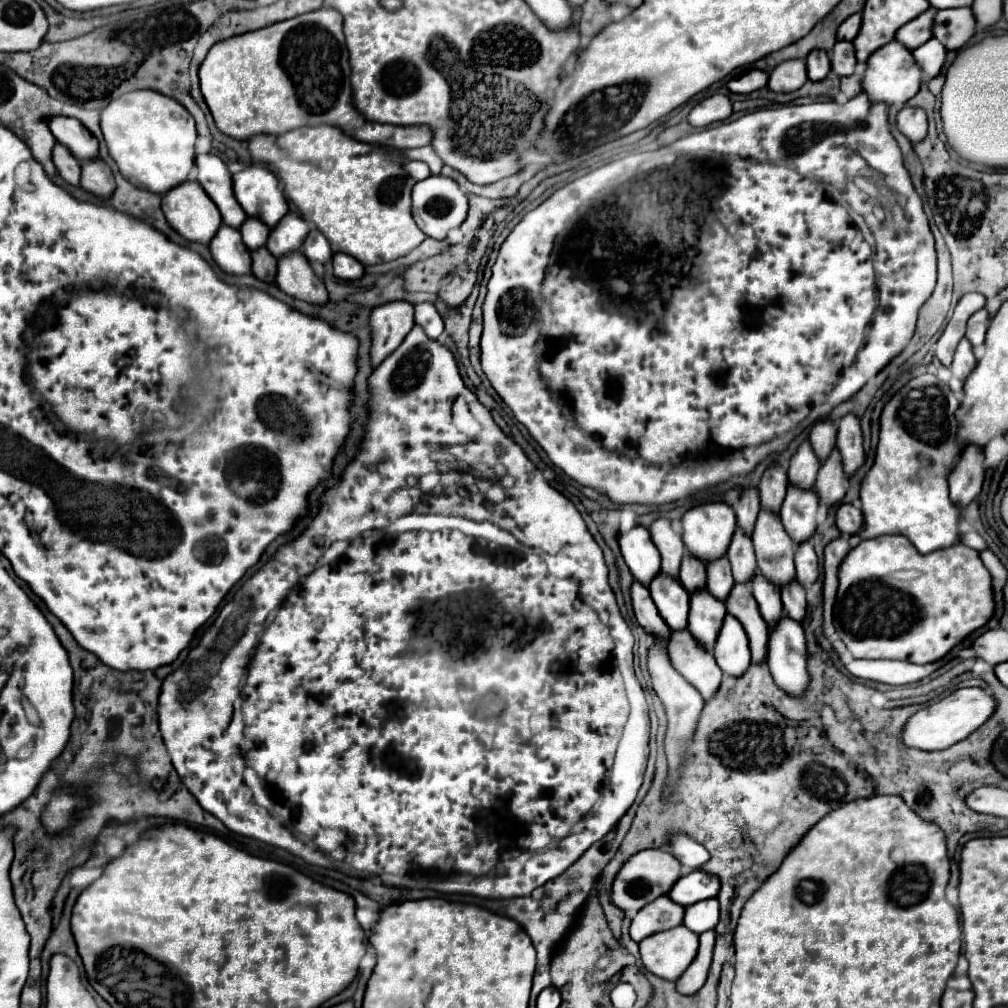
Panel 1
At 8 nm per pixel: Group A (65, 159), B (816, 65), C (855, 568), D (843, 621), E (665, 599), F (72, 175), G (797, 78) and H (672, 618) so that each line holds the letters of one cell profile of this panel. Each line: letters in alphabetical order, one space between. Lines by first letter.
A F
B
C D
E H
G

